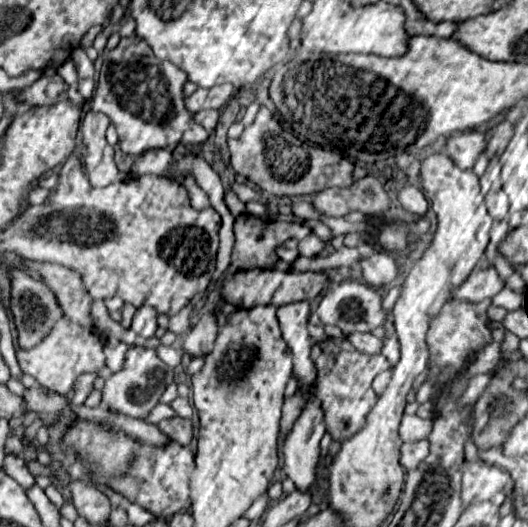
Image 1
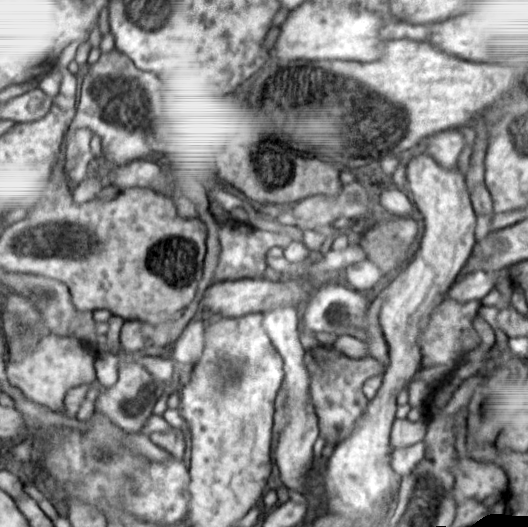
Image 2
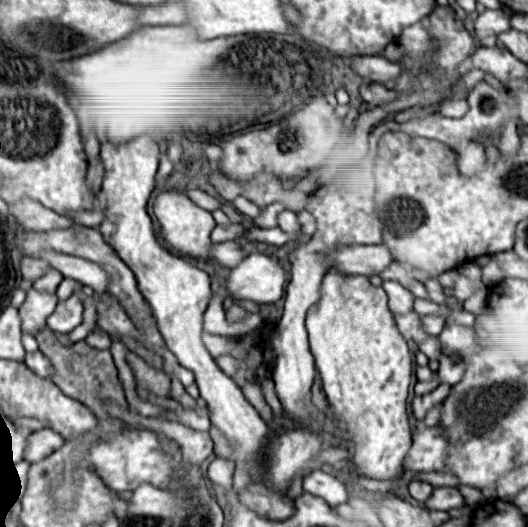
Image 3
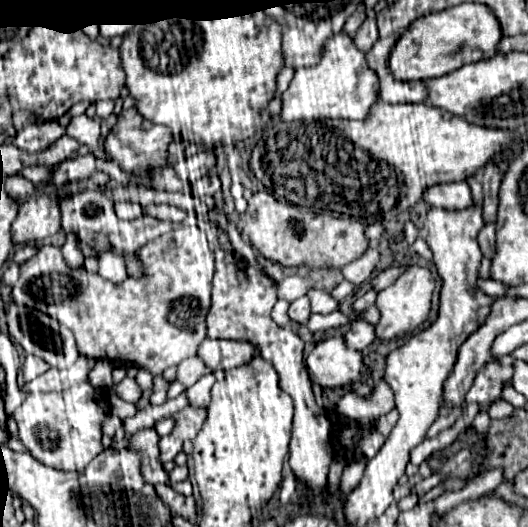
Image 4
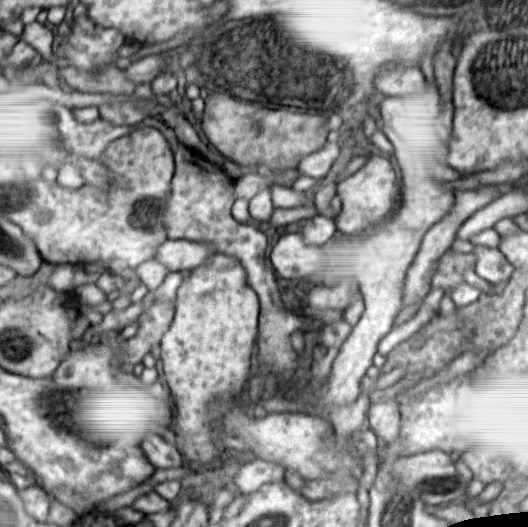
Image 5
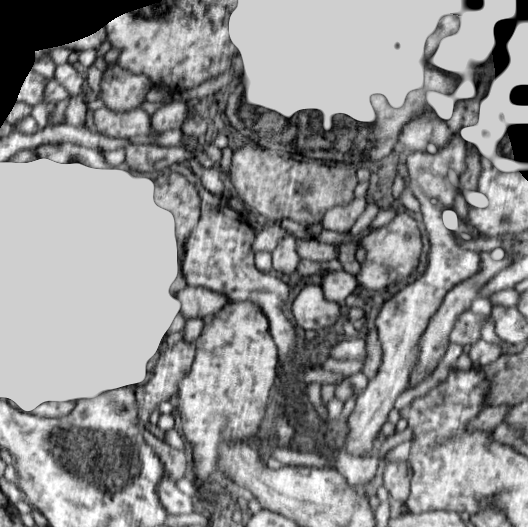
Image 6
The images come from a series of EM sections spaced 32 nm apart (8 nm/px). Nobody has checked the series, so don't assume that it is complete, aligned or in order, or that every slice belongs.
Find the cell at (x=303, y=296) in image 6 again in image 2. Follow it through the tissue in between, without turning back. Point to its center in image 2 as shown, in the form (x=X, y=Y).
(x=336, y=309)

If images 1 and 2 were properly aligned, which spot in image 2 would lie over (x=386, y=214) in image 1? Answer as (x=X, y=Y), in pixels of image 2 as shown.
(x=371, y=218)

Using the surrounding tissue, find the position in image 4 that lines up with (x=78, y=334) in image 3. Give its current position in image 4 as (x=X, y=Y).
(x=521, y=402)

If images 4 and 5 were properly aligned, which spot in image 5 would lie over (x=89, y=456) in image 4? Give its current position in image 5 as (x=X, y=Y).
(x=57, y=362)

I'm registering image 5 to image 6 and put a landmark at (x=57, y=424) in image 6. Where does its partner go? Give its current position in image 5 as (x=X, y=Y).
(x=42, y=383)

